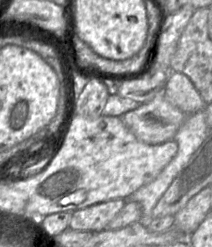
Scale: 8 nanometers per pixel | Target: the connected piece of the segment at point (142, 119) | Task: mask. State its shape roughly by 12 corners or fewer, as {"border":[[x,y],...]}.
{"border":[[162,96],[121,118],[138,140],[173,139],[186,116]]}

